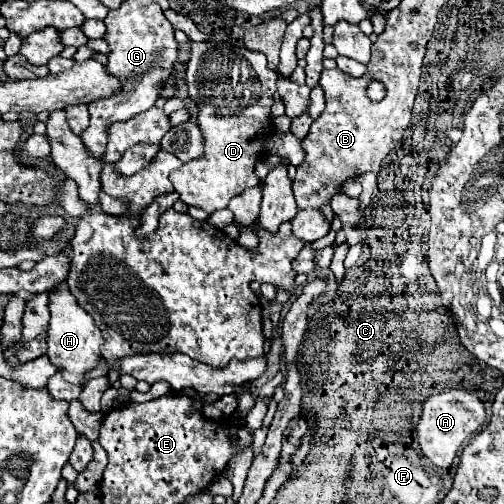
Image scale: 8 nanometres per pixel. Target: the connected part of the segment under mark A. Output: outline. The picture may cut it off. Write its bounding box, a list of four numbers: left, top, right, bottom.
[417,390,485,468]

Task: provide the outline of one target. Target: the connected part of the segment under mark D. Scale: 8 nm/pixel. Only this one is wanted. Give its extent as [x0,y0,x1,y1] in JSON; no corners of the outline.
[169,42,277,214]

